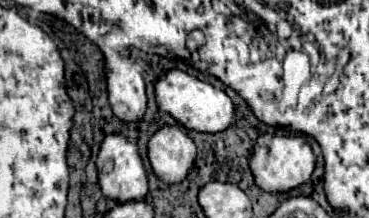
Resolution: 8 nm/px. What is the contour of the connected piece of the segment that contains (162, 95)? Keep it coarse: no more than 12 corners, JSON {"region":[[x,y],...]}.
{"region":[[184,71],[156,83],[156,101],[186,129],[220,133],[232,99]]}

